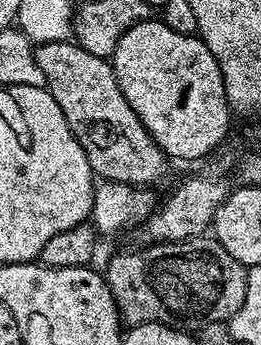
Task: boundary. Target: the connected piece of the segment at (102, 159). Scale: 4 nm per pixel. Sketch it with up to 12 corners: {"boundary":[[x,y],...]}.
{"boundary":[[35,46],[99,180],[150,187],[168,157],[107,60]]}

